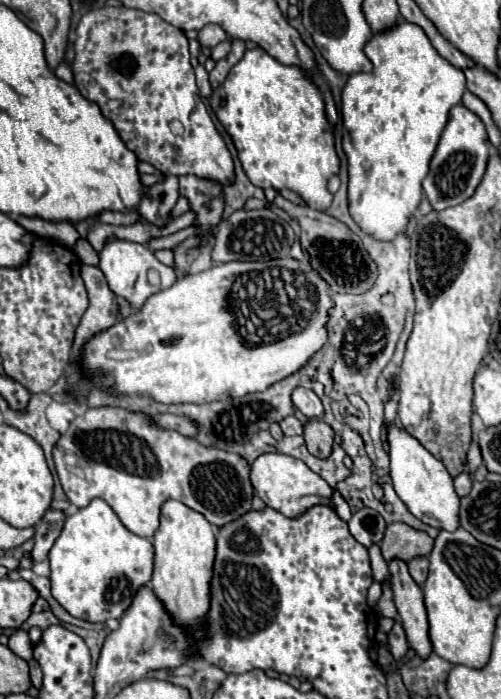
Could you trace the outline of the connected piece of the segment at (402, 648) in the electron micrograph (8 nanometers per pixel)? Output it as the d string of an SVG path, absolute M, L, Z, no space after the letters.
M398 619L394 621L392 631L388 633L388 645L390 645L390 653L392 653L394 661L400 661L408 653L408 641L404 635L404 627Z

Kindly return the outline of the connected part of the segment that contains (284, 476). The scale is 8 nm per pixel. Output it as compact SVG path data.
M278 453L260 455L252 463L252 483L254 483L256 495L268 507L282 513L288 519L298 519L300 515L304 515L308 509L316 505L328 505L336 509L332 505L332 493L334 493L332 487L318 473L314 473L304 461L288 457L288 455L278 455Z

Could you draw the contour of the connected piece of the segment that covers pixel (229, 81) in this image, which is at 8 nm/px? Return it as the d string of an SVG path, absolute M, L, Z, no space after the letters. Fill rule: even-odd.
M260 47L248 49L244 57L230 69L226 81L212 93L210 107L218 121L224 125L226 133L232 137L238 159L254 185L262 189L292 189L306 201L310 209L328 209L332 203L332 193L326 185L332 175L338 175L340 159L334 149L334 135L328 131L322 93L300 67L284 67ZM222 99L226 99L224 107L220 105Z

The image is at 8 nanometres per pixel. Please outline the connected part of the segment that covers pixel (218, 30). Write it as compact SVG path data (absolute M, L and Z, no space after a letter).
M206 25L198 31L198 41L200 45L206 45L206 47L214 47L222 41L226 41L226 31L220 27L220 25Z

